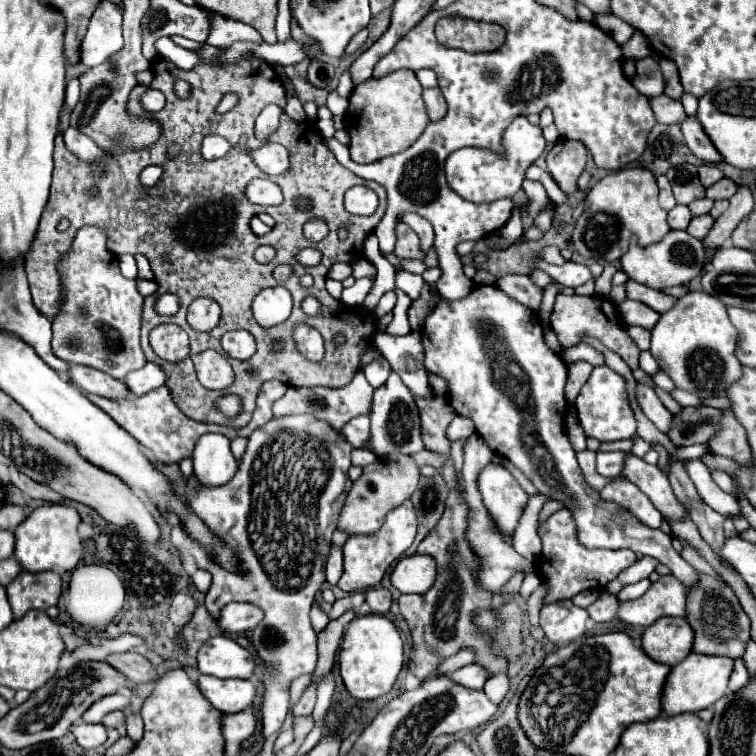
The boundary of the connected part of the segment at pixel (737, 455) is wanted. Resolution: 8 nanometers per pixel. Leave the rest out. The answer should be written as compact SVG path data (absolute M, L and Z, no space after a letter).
M724 410L722 430L714 436L714 440L710 440L710 450L714 454L724 454L726 458L738 462L740 466L752 464L752 450L748 446L746 430L730 410Z

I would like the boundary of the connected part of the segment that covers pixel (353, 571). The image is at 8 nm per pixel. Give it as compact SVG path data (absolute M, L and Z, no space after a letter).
M406 500L402 506L398 506L388 514L384 526L374 536L348 538L348 542L342 548L344 570L337 583L338 588L344 592L360 592L364 588L376 586L382 580L386 568L392 566L402 556L404 550L410 548L410 544L414 542L414 536L416 536L416 514L414 514L412 502Z

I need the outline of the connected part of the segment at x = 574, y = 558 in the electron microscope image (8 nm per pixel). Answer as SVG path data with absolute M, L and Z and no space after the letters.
M558 510L546 522L540 522L538 536L542 540L542 554L540 554L542 568L538 568L538 574L542 576L542 584L546 588L542 606L574 598L578 592L590 588L602 590L610 580L614 580L622 570L626 570L638 560L636 554L630 550L586 550L586 546L578 542L576 522L570 516L570 510Z

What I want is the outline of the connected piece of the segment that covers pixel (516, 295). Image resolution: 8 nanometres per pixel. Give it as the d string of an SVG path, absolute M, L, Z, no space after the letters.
M508 274L504 278L500 278L496 282L496 286L508 294L512 300L528 306L530 310L534 310L536 314L540 314L540 304L542 304L542 290L532 284L532 280L528 276L516 276L516 274Z

